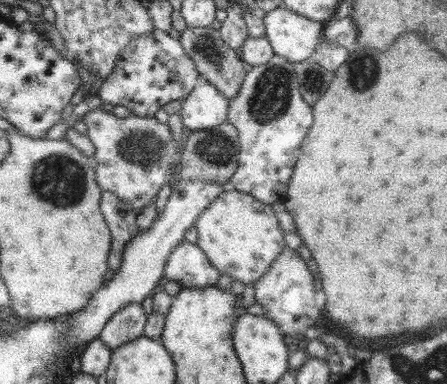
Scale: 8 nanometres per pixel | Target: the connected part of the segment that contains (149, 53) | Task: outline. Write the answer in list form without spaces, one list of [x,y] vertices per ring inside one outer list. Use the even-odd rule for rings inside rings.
[[[156,28],[149,34],[130,40],[116,59],[116,67],[102,82],[97,91],[105,103],[124,105],[138,117],[154,117],[164,104],[184,99],[195,87],[199,73],[188,58],[181,41],[172,38],[165,29]]]

